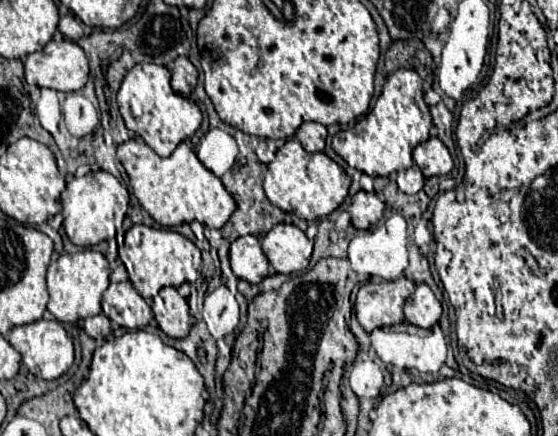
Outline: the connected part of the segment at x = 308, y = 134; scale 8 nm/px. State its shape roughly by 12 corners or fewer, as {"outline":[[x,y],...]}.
{"outline":[[303,122],[295,138],[307,152],[325,148],[327,128]]}

